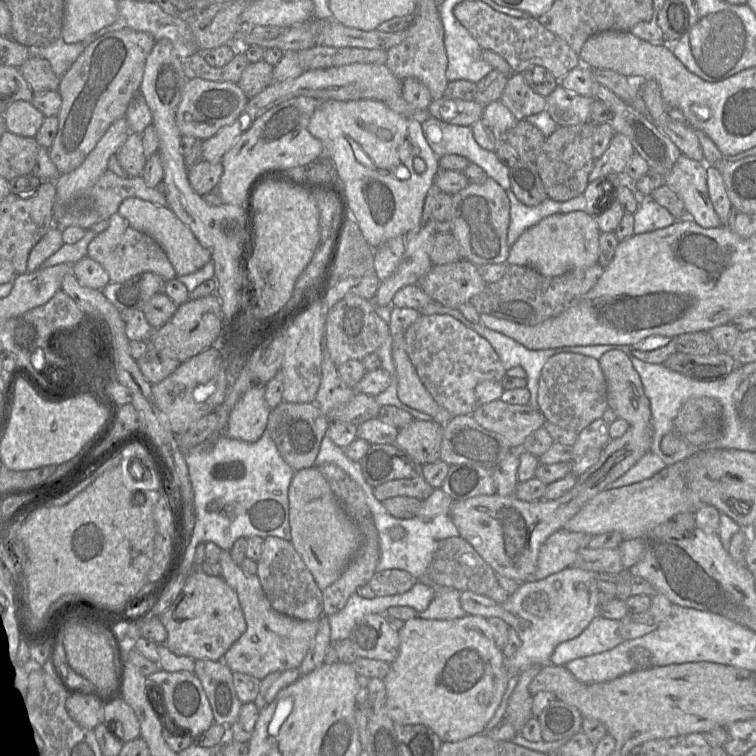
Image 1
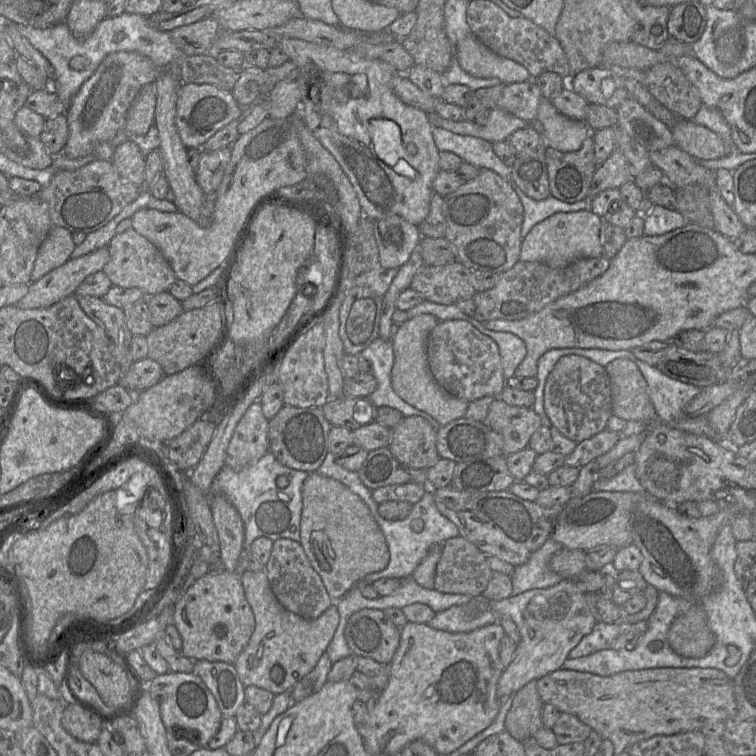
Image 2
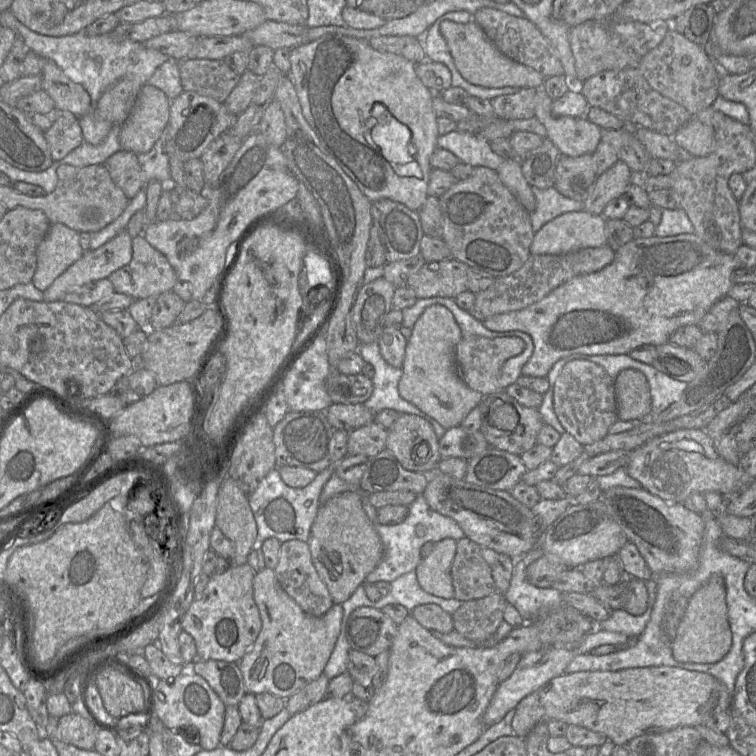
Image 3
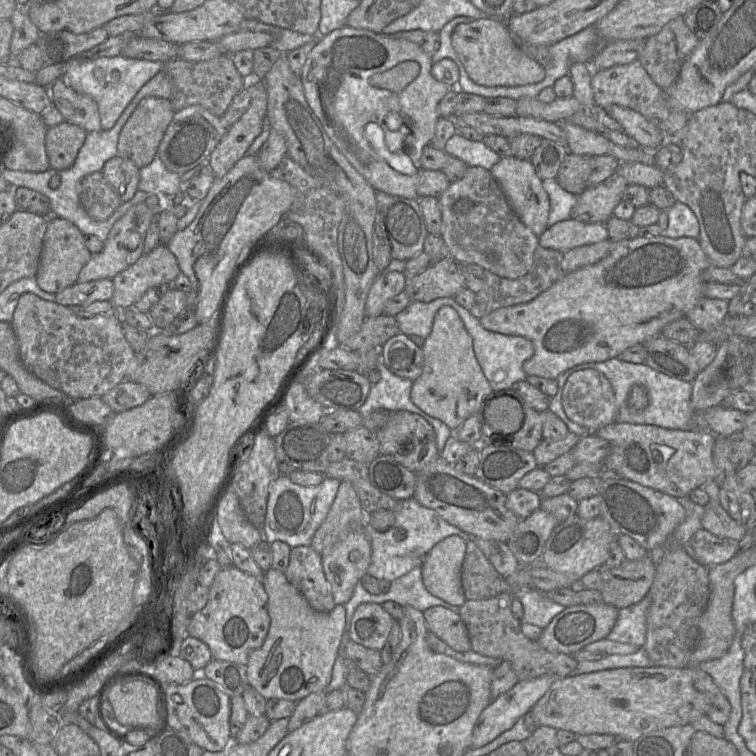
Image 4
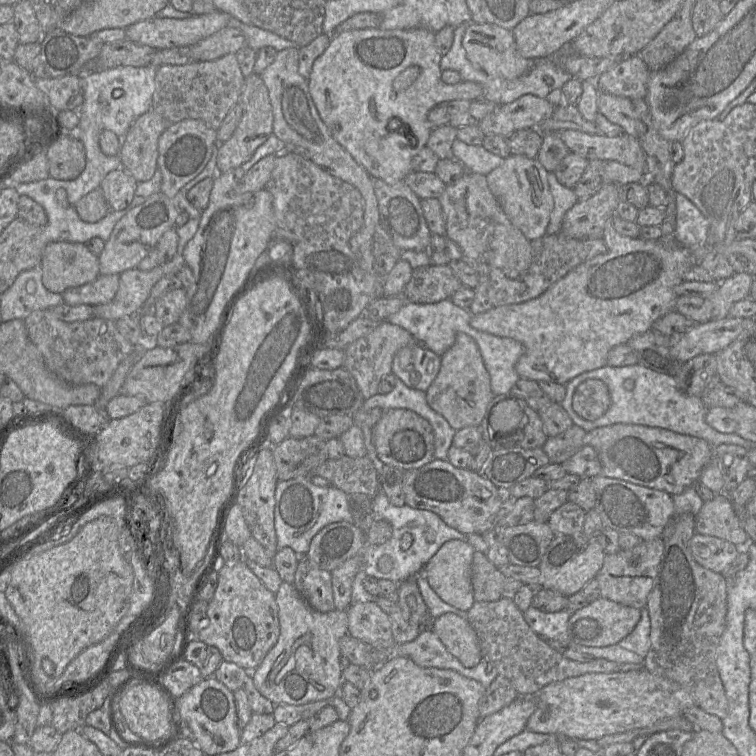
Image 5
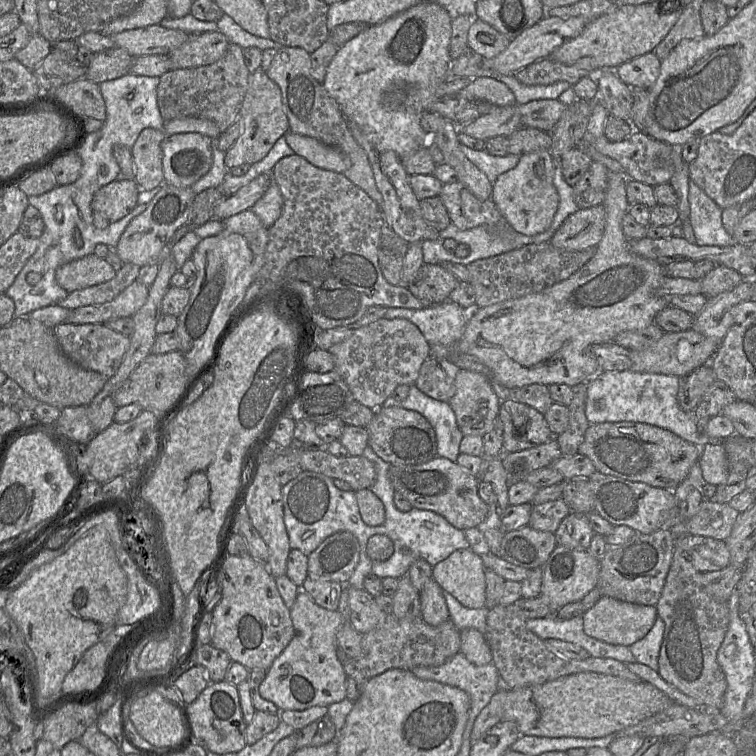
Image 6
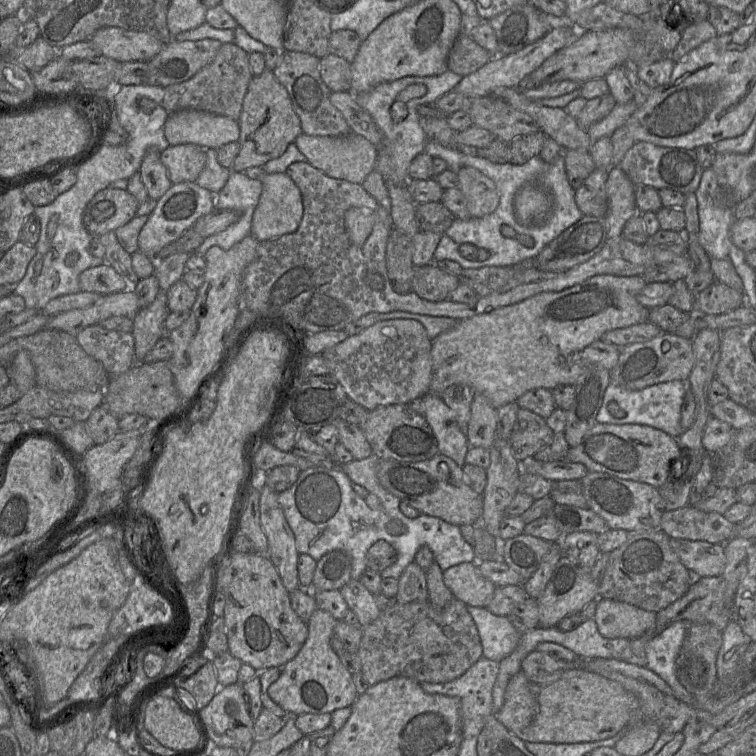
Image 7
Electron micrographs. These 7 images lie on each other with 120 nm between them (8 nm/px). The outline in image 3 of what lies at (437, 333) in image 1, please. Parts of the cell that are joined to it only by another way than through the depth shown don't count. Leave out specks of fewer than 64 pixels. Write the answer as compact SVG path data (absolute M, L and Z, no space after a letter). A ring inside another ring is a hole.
M464 336L455 350L457 367L462 379L471 389L484 396L490 395L503 390L499 383L499 377L505 361L522 353L524 348L525 343L519 337Z

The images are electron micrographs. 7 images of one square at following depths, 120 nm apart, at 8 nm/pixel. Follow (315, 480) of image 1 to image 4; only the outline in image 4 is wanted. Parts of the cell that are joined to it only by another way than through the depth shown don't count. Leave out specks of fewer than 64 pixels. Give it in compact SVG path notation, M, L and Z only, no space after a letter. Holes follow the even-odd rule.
M365 529L353 530L347 537L335 543L329 552L321 554L323 571L330 584L335 604L345 604L352 596L355 585L367 574L371 562L371 543Z

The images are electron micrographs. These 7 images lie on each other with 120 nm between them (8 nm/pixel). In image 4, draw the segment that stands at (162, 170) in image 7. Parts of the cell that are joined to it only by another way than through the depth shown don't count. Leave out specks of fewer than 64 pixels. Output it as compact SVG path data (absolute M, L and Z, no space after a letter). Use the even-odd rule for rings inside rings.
M143 98L120 132L118 155L132 161L138 168L150 164L174 113L169 99Z

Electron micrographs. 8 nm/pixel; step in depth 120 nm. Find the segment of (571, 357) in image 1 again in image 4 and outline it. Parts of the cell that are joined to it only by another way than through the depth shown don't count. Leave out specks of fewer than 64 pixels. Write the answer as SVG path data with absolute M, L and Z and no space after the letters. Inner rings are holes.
M596 369L571 373L563 387L561 400L568 419L592 433L615 422L617 409L613 387L607 377Z

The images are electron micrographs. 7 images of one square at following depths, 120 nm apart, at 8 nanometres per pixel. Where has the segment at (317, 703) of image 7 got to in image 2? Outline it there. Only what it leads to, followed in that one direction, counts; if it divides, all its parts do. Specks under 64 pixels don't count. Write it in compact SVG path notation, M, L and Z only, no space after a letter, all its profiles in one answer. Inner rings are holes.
M247 570L241 574L245 597L255 617L255 628L245 649L233 663L243 685L254 685L270 691L274 695L291 691L293 686L310 673L321 655L327 650L339 624L340 616L336 605L331 605L316 619L304 619L286 610L275 597L265 571Z

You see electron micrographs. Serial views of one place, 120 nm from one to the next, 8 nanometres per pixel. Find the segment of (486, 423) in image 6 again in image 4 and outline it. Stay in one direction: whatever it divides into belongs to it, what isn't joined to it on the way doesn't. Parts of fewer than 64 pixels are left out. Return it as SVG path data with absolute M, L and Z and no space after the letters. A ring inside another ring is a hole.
M442 306L438 310L433 321L431 333L424 339L421 348L423 352L422 373L413 381L410 398L426 414L442 421L452 431L456 430L469 416L478 414L482 410L494 391L475 357L472 337L454 308Z

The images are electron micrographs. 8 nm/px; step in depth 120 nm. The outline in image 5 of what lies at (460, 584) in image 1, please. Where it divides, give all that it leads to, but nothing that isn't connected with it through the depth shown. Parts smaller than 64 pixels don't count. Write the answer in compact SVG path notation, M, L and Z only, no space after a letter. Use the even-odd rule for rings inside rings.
M475 550L473 554L471 582L477 602L497 601L502 597L506 577L487 558L485 553Z

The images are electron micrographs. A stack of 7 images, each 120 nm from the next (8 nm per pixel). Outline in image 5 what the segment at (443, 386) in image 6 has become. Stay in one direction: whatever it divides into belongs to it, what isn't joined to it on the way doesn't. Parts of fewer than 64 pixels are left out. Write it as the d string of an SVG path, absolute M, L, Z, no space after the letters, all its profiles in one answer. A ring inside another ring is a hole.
M418 342L401 348L394 356L392 374L409 388L426 392L441 366L441 356Z

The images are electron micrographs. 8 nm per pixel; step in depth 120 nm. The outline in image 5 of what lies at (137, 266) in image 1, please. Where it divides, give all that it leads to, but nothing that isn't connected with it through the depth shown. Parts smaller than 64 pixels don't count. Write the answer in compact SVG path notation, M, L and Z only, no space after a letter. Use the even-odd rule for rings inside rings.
M176 252L169 262L149 271L133 268L122 272L114 298L106 304L92 306L94 317L117 321L142 312L152 312L149 311L149 296L154 284L164 276L176 275L184 265L182 254Z

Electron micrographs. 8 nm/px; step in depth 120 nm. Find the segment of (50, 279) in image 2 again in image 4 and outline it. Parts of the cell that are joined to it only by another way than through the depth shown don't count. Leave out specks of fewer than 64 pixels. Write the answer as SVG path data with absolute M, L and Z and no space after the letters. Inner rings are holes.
M145 201L138 203L118 219L103 243L102 250L93 254L88 263L79 272L76 283L85 283L100 279L113 279L117 274L133 265L144 254L144 240L148 228L156 215L146 206Z

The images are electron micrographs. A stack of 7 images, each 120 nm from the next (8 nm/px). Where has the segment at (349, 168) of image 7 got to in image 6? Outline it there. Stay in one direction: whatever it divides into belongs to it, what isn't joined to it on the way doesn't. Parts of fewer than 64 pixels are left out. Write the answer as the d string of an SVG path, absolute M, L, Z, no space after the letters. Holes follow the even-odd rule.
M291 131L287 132L284 137L295 154L318 168L343 174L350 167L347 155L337 148Z

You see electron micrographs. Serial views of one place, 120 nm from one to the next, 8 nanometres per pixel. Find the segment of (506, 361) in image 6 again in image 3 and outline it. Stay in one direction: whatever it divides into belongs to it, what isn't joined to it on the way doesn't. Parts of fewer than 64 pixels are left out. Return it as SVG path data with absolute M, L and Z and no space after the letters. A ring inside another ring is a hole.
M694 232L633 238L621 246L613 261L601 270L575 276L528 307L496 314L483 324L491 331L518 330L530 335L534 350L522 367L522 375L546 377L556 361L572 354L629 354L642 345L658 346L668 342L678 328L698 325L712 305L727 296L733 286L732 274L741 267L735 254L714 249Z

